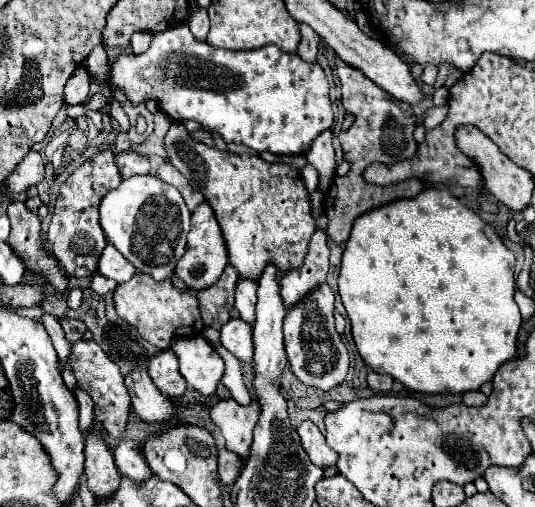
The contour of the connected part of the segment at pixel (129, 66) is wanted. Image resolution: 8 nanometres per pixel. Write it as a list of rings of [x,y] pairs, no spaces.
[[[187,25],[155,33],[151,47],[141,55],[119,55],[113,63],[109,63],[107,79],[89,77],[91,83],[123,91],[133,105],[153,99],[157,109],[173,123],[193,119],[205,129],[217,131],[225,143],[247,145],[257,153],[271,151],[277,155],[301,155],[321,131],[333,125],[329,83],[317,63],[301,63],[295,53],[285,53],[277,45],[265,45],[251,51],[215,49],[207,41],[195,39]]]

